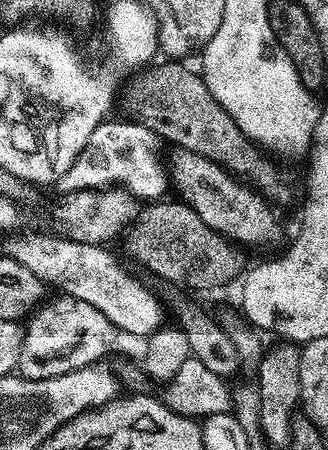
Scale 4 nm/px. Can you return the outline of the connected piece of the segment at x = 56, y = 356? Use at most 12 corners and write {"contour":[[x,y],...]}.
{"contour":[[61,294],[24,325],[16,371],[46,380],[104,361],[118,329]]}

